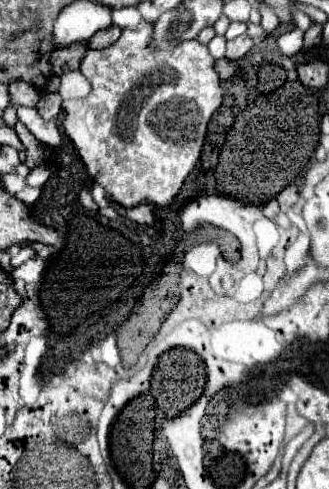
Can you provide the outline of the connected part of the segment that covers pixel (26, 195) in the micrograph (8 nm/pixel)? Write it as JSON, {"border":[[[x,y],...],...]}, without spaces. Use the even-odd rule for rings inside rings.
{"border":[[[24,187],[20,193],[16,193],[16,197],[20,199],[20,201],[24,201],[26,205],[34,205],[36,203],[36,199],[40,197],[40,193],[42,193],[42,189],[36,189],[36,187]]]}

